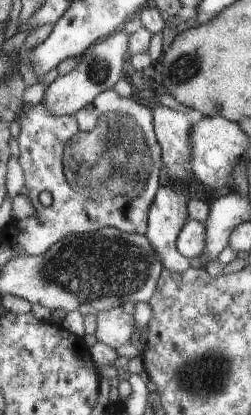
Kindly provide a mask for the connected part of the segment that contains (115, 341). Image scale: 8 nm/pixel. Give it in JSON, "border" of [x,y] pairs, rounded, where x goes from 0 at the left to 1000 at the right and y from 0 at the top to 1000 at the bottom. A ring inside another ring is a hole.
{"border":[[[486,737],[446,747],[378,752],[390,764],[390,788],[375,807],[390,824],[466,841],[518,824],[534,800],[534,766],[494,752]]]}

